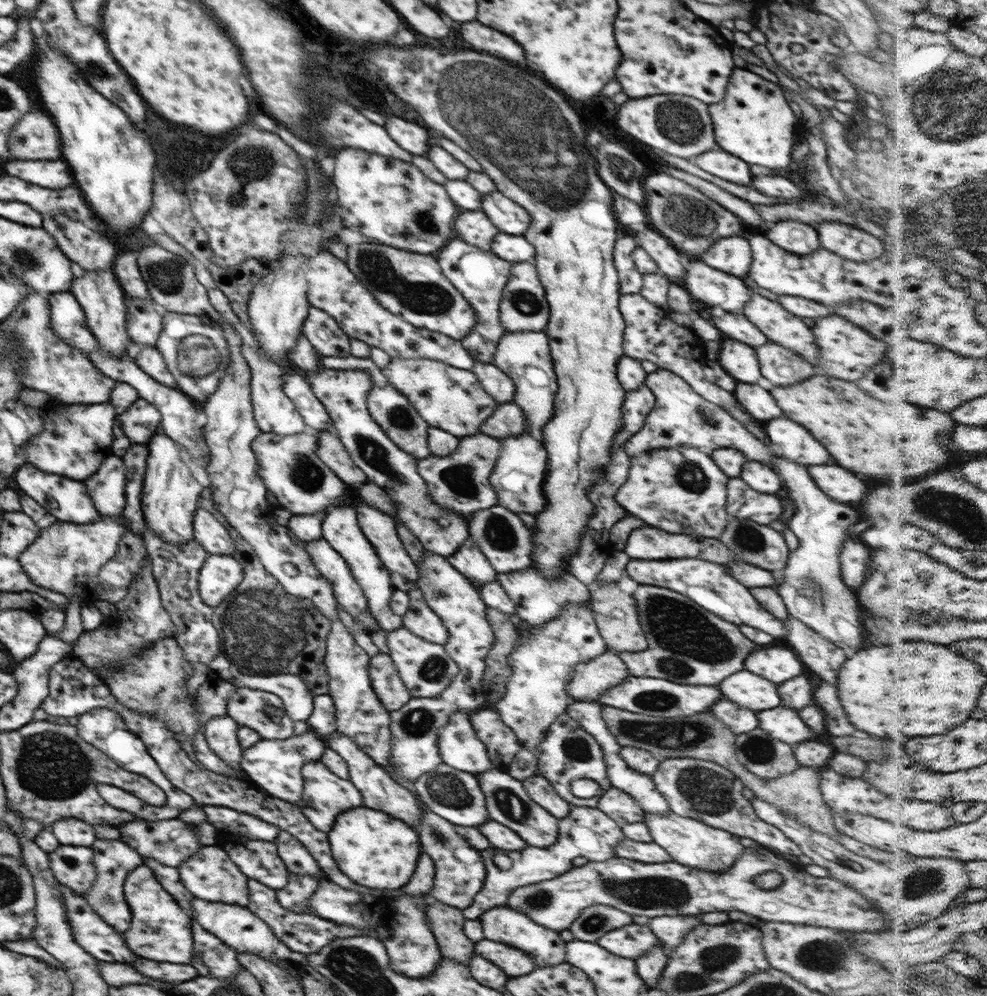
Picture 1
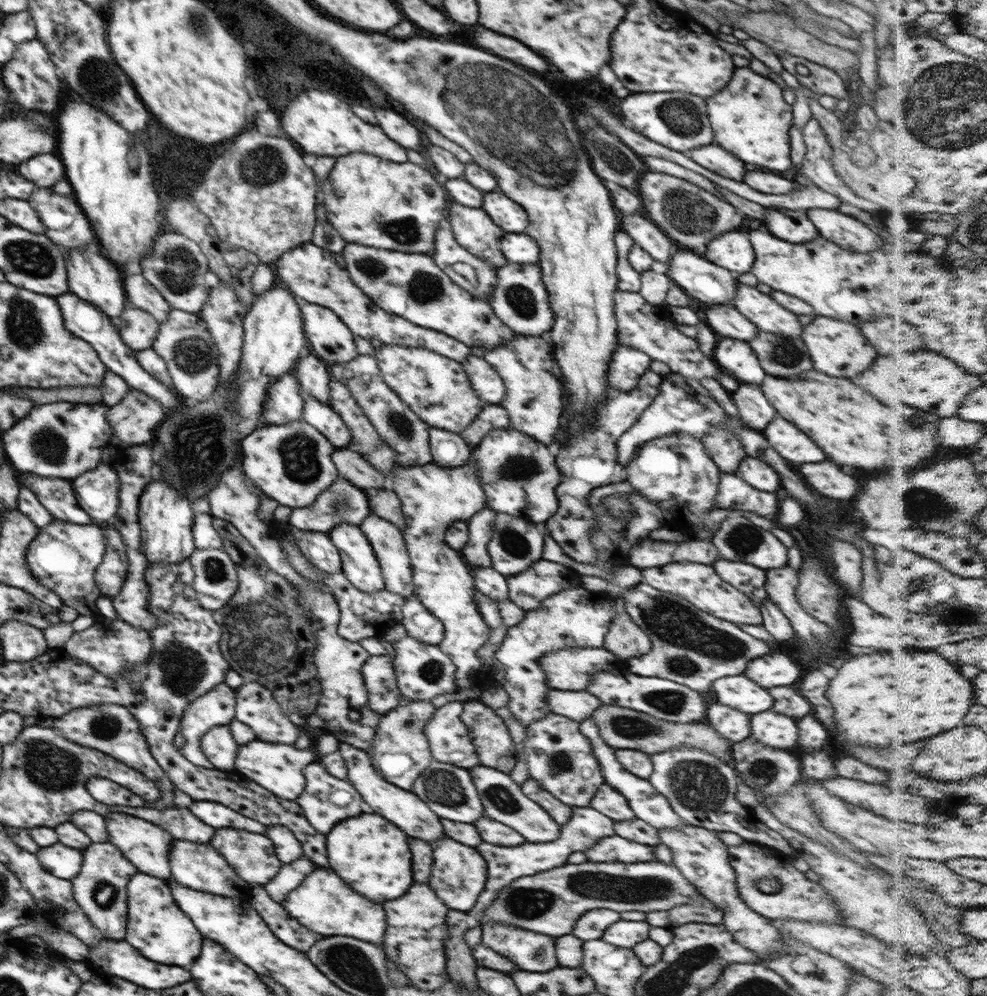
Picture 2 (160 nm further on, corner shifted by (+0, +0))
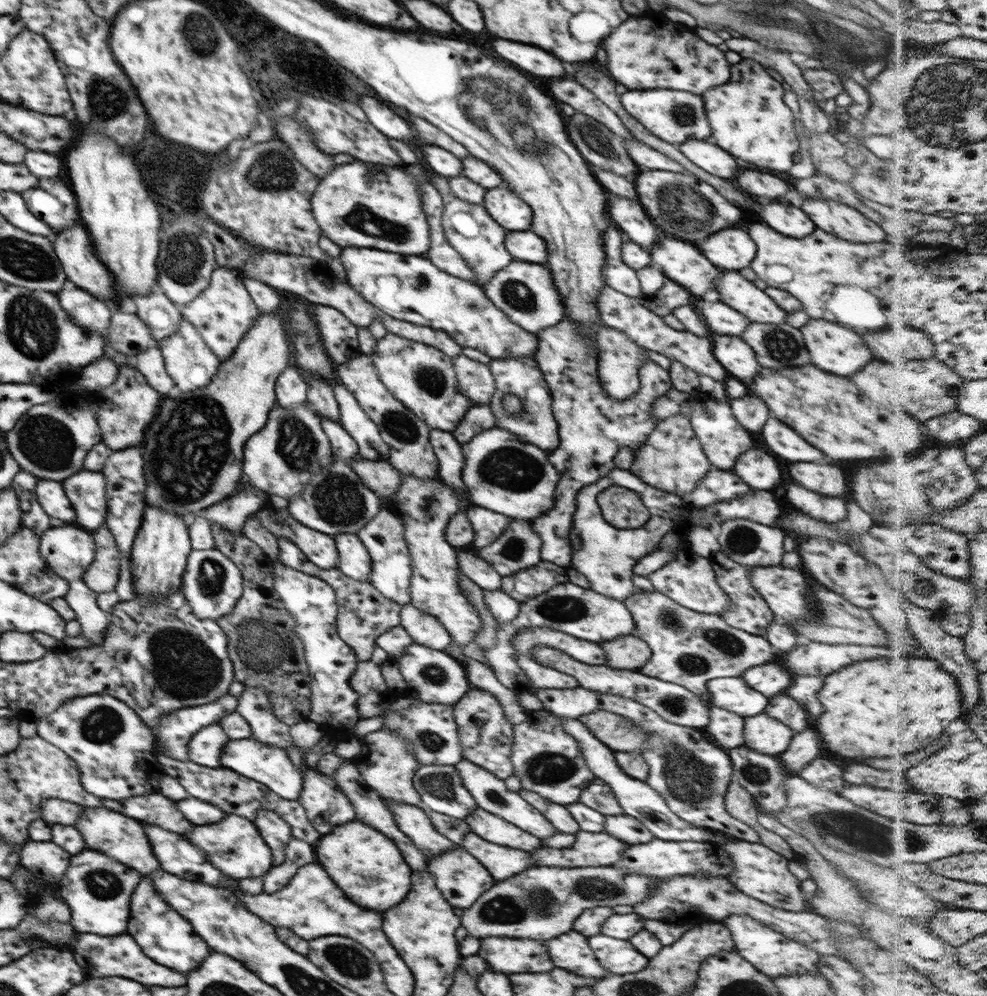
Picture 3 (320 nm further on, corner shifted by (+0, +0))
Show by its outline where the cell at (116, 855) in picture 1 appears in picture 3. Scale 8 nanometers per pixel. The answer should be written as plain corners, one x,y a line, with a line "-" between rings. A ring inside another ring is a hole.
88,848
72,855
69,863
66,874
56,884
56,891
71,910
70,922
75,932
100,936
116,936
126,932
131,915
131,896
144,877
107,854

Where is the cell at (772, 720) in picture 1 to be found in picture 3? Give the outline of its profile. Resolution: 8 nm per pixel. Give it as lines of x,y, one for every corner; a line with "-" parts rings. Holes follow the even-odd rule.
758,714
745,720
746,726
743,732
745,745
760,754
781,755
794,736
794,732
786,724
766,714

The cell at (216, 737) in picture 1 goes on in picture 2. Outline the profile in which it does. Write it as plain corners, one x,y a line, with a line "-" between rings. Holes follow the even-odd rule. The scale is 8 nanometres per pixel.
227,725
212,727
201,738
201,749
214,769
234,770
238,747

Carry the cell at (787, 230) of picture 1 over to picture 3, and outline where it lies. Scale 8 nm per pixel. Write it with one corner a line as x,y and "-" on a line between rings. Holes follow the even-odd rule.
772,202
762,206
760,210
762,220
774,228
780,234
788,234
790,238
804,238
812,234
816,226
812,224
812,219
796,206
790,206
786,202

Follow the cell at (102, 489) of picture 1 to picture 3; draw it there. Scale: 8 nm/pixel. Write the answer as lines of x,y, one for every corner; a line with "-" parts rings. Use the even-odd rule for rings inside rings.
84,470
62,481
66,496
76,512
74,525
90,532
102,527
106,520
106,484
100,472

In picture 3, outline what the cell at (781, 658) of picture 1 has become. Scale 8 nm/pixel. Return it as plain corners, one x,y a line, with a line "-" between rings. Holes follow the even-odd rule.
764,664
764,666
754,666
748,672
742,674
742,678
748,682
748,686
752,686
754,690
762,692
764,696
772,698
776,694
780,694
784,688
790,686
792,678
790,674
778,666
778,664

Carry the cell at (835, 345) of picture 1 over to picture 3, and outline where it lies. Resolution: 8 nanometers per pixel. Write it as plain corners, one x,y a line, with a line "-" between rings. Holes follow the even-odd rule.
810,320
800,330
804,334
804,344
810,352
812,364
824,372
830,372
836,376
850,376
872,360
872,354
866,348
864,340
856,332
852,332
844,326
838,326
834,322
824,322
824,320

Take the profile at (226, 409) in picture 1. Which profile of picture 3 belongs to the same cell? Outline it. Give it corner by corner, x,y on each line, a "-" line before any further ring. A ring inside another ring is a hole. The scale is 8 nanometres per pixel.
220,266
211,274
210,284
189,303
180,305
179,310
222,363
232,357
244,335
261,314
244,286
243,277
236,274
236,270

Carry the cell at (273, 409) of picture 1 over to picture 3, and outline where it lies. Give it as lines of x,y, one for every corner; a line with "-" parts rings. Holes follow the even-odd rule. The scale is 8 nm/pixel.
294,367
279,374
275,388
275,404
282,408
296,408
307,401
308,384

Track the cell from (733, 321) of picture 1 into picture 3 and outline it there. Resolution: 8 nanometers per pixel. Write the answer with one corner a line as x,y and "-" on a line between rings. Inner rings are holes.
700,302
698,306
700,306
700,312
704,316
702,320
706,320
706,324
712,332
740,336
740,332
748,324
746,316
742,316
740,312
732,310
730,306
722,304
722,302

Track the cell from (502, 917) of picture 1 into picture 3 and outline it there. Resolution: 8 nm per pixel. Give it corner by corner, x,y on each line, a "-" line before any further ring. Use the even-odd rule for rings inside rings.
484,938
477,952
494,972
518,974
520,972
548,972
554,968
548,950
536,940
514,938

